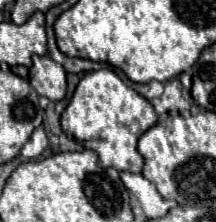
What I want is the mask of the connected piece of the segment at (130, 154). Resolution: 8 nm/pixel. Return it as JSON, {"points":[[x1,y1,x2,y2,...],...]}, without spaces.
{"points":[[108,68,88,72,74,90,68,108,62,112,62,130,72,136,84,148,98,154,102,168,116,168,118,172,140,174,144,158,136,150,138,138,156,124,156,112,152,104,136,90,126,86,120,76]]}

